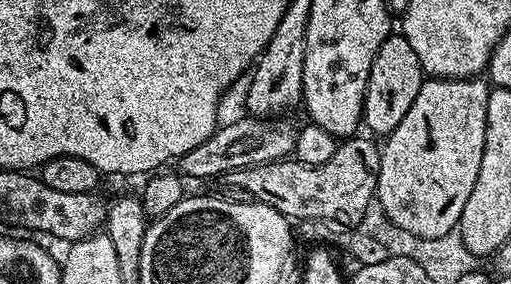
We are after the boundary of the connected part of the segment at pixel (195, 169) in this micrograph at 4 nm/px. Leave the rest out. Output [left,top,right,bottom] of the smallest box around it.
[175,115,298,177]

